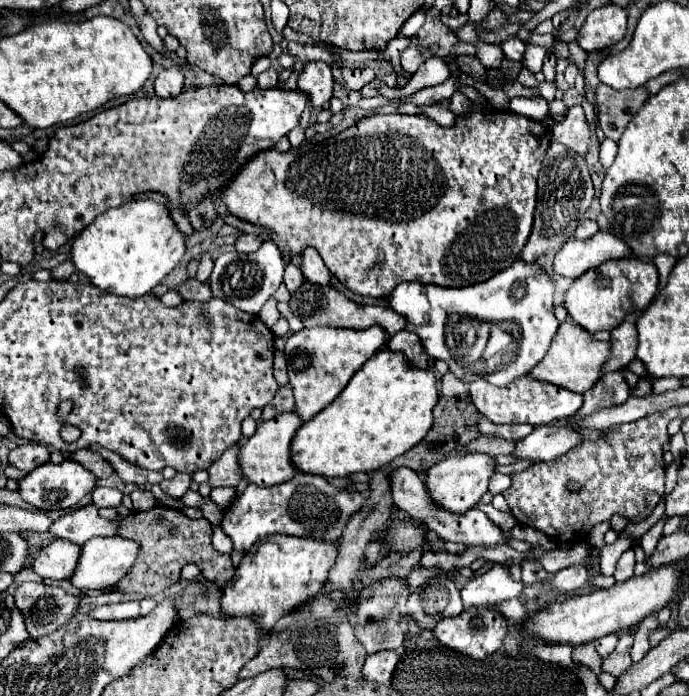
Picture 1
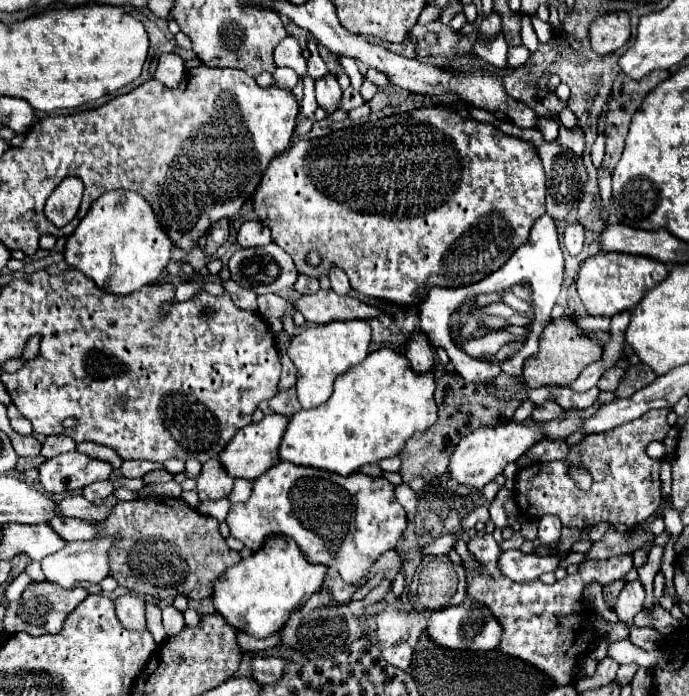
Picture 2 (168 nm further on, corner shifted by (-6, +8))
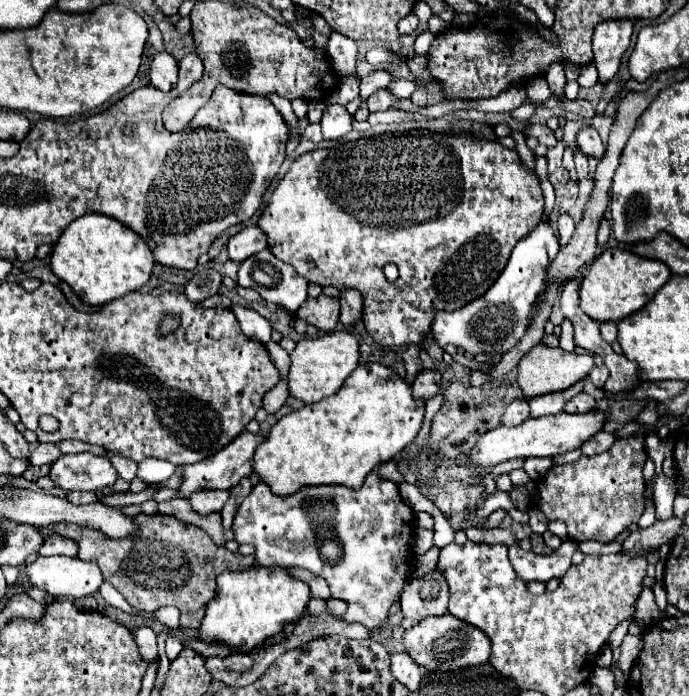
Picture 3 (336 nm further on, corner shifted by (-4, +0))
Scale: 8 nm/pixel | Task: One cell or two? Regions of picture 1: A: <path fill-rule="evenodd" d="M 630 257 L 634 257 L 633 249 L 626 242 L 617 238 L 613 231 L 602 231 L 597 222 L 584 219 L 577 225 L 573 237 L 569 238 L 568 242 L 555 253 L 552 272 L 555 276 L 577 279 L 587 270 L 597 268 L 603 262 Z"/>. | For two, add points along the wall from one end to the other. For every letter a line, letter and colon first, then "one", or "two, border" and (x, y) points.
A: two, border (600, 229), (585, 239), (573, 237)

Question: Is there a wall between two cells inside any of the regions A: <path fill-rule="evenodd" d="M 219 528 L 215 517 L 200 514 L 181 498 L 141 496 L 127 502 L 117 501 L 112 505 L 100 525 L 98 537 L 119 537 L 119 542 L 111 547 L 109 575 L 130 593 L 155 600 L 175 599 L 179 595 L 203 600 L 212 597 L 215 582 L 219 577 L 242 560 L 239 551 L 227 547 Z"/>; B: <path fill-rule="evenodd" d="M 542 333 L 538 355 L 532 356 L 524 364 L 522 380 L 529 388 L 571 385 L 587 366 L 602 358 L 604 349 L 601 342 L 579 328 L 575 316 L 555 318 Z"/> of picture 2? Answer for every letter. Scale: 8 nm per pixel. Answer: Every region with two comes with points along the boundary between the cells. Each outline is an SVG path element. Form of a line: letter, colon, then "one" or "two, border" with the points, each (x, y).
A: one
B: one

